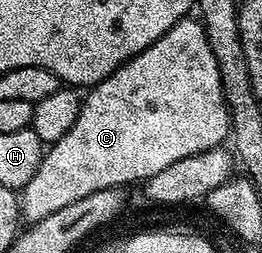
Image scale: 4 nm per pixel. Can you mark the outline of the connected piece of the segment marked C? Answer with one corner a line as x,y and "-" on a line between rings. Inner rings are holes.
189,16
87,91
74,128
62,140
47,147
38,172
34,172
34,180
19,195
20,213
33,224
50,216
50,212
58,212
58,208
66,208
66,204
74,204
74,200
82,200
82,196
90,196
90,192
109,190
111,186
124,188
129,185
127,182
143,183
162,172
162,168
170,168
174,160
186,160
186,156
217,149
229,134
229,110
219,65
207,43
204,23

